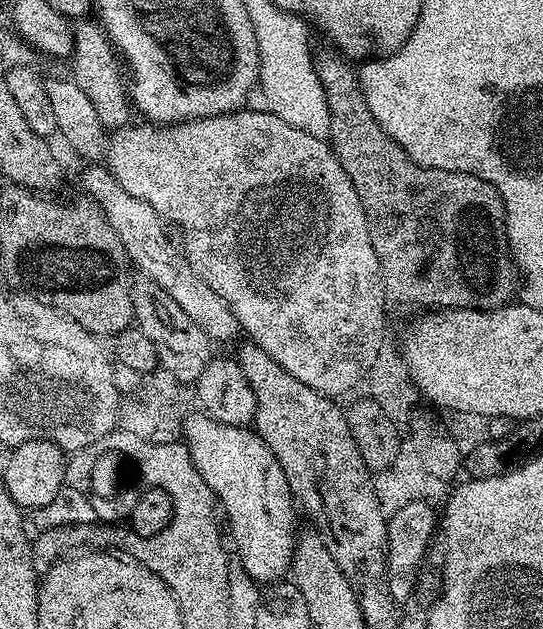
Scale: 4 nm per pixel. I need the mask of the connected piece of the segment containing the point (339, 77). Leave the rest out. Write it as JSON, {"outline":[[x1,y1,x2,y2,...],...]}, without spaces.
{"outline":[[333,48,325,49,320,52,318,50,313,57,316,74,320,78,320,84,326,90,328,112,331,116,328,141,334,150,334,154,340,160,344,172,348,172,348,180,352,180,352,184,356,188,356,196,360,196,360,204,364,208,364,216,368,224,368,236,372,236,372,248,376,248,376,260,380,260,380,272,382,273,382,283,386,289,387,299,393,305,395,302,396,305,403,306,406,310,414,310,413,312,426,312,431,308,494,310,497,306,507,305,513,299,510,297,513,294,515,297,519,293,520,275,517,266,514,265,513,258,510,256,510,245,506,242,504,202,500,200,500,194,496,192,496,188,492,184,488,184,488,180,480,180,480,176,472,176,468,172,441,170,435,166,416,164,410,159,408,152,404,152,404,148,400,148,400,144,396,144,396,140,392,140,386,135,384,128,380,128,380,124,372,116,372,112,364,100,364,92,358,79,358,70,355,63,347,58,345,54,339,54]]}

